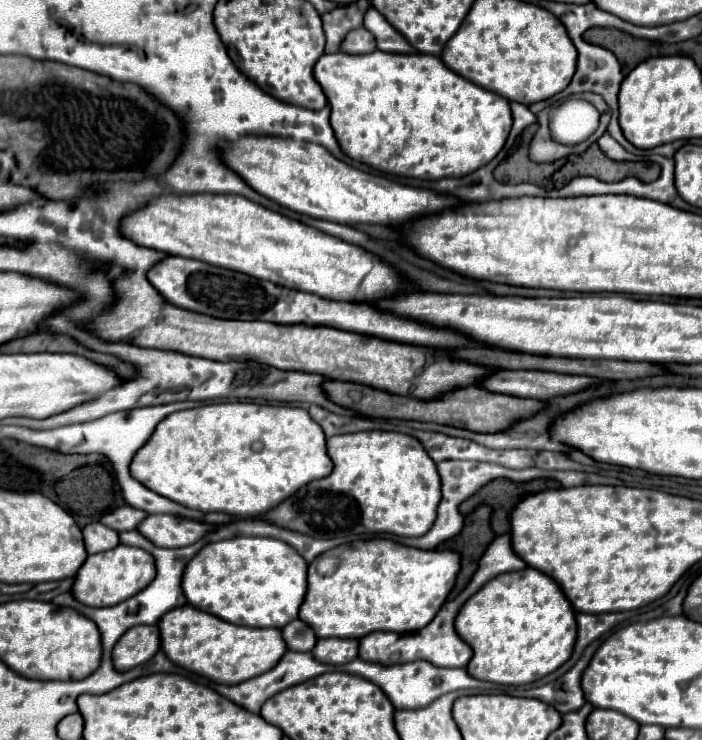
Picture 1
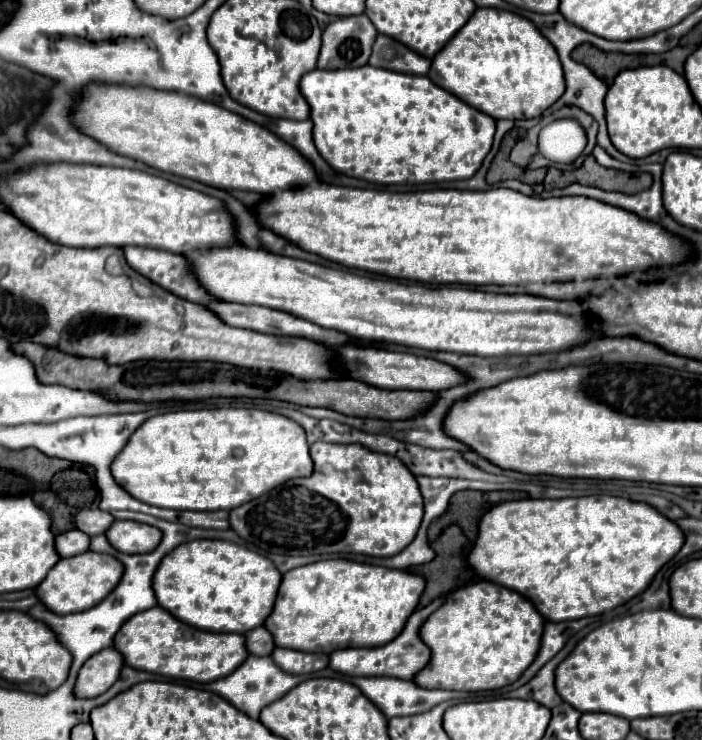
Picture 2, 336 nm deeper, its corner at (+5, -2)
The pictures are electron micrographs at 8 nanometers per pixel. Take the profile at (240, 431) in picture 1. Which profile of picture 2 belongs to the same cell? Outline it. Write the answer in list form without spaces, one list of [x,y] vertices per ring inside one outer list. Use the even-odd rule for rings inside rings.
[[[202,409],[202,411],[174,411],[150,417],[126,443],[126,449],[114,459],[112,473],[118,485],[122,485],[138,501],[146,501],[154,507],[166,507],[178,511],[231,510],[270,489],[282,485],[282,481],[308,477],[314,471],[308,441],[304,429],[284,415],[276,415],[260,409]]]

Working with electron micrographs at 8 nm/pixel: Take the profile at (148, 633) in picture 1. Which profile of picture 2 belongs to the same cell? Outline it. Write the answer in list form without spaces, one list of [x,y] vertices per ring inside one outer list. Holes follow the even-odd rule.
[[[102,649],[92,655],[78,673],[76,695],[78,697],[96,697],[108,691],[124,667],[124,657],[114,649]]]

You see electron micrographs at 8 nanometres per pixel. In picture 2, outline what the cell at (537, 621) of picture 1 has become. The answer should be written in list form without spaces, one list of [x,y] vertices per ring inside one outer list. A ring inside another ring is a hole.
[[[480,581],[470,587],[458,589],[450,593],[446,603],[436,609],[420,629],[422,641],[432,649],[432,661],[414,677],[414,681],[418,681],[418,685],[430,685],[430,689],[442,687],[454,691],[486,691],[510,685],[518,681],[524,669],[534,661],[542,643],[544,623],[546,621],[536,611],[536,607],[526,597],[508,587]]]

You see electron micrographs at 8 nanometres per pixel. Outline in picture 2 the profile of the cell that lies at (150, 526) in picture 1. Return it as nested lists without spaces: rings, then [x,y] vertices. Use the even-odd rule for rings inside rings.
[[[114,521],[106,537],[122,553],[150,553],[160,545],[162,531],[138,521]]]

